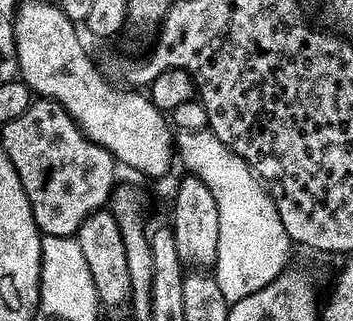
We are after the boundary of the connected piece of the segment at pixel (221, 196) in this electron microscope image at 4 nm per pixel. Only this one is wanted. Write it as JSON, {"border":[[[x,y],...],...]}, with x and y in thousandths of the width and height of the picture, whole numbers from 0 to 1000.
{"border":[[[589,405],[575,411],[501,411],[496,461],[507,498],[527,511],[533,533],[564,551],[598,592],[609,629],[620,642],[620,779],[609,857],[620,879],[620,903],[632,903],[632,928],[649,950],[731,910],[788,847],[810,844],[819,810],[824,751],[813,717],[802,717],[802,692],[790,679],[790,654],[779,654],[779,629],[762,614],[754,576],[705,523],[705,511],[677,480],[666,480],[635,436]]]}

